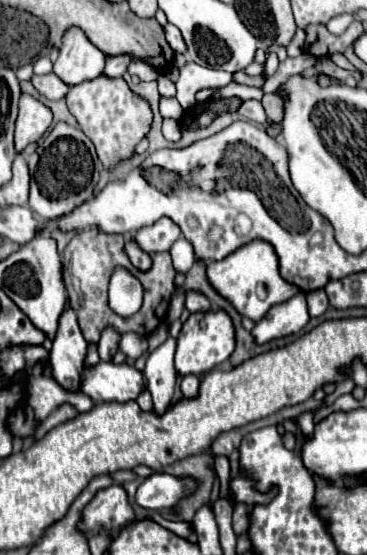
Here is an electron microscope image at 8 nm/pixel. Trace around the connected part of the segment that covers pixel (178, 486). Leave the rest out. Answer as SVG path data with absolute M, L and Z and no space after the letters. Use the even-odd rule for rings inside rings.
M151 475L137 489L137 505L145 509L171 509L181 497L195 489L193 479L177 479L173 475Z

